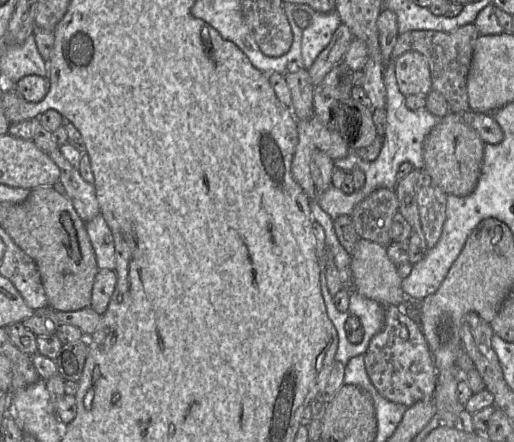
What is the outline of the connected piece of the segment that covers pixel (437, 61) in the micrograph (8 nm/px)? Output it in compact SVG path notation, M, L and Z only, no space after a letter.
M473 23L452 31L413 30L399 34L392 51L391 59L396 60L407 51L417 51L428 61L432 90L440 92L447 100L450 112L457 114L469 110L467 77L471 66L474 44L480 33Z

